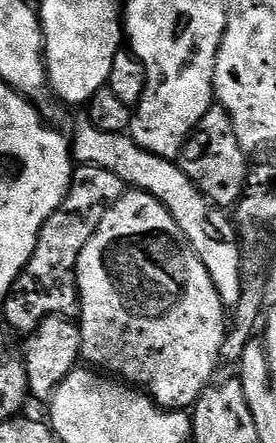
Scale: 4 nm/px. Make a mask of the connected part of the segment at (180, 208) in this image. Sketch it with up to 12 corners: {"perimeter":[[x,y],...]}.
{"perimeter":[[89,119],[78,165],[112,171],[176,219],[227,310],[242,298],[236,225],[173,160]]}

